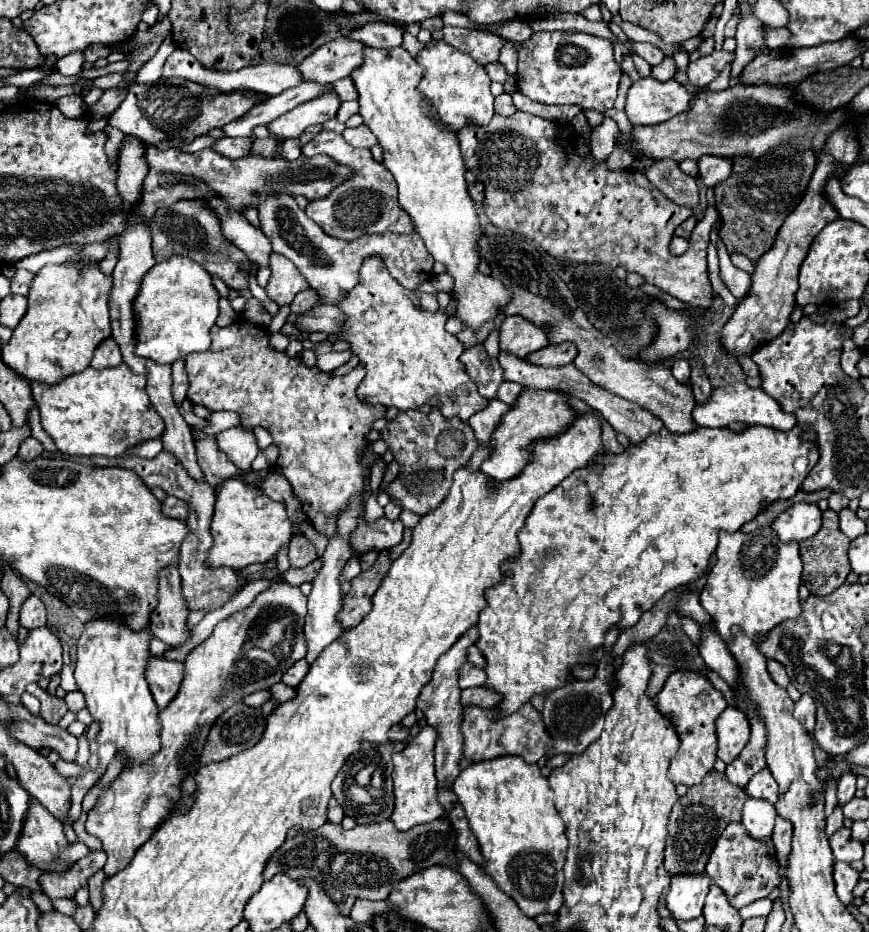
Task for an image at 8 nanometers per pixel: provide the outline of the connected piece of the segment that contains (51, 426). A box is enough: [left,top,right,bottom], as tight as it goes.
[31,363,163,457]

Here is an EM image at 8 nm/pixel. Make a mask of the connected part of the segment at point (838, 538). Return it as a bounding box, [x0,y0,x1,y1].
[799,509,851,595]

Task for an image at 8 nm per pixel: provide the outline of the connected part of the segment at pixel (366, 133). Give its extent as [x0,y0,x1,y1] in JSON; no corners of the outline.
[343,125,377,149]

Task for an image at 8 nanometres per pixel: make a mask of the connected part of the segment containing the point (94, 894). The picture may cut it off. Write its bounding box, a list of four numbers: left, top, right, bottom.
[89,871,105,911]

